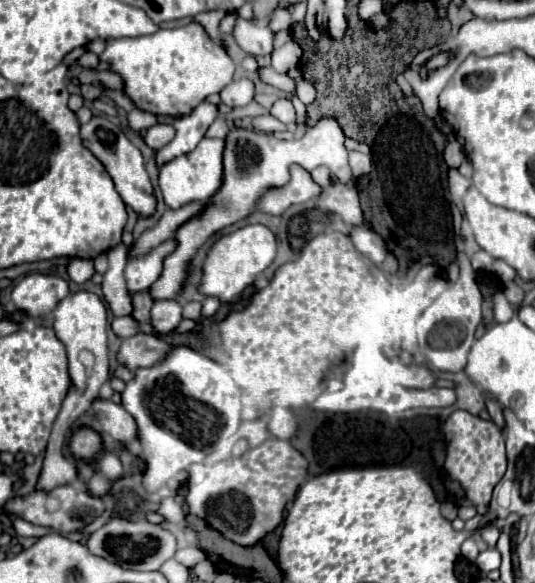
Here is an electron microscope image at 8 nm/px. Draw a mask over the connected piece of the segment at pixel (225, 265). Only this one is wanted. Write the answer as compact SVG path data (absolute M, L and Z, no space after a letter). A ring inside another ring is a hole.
M260 223L244 225L228 235L222 235L210 245L208 259L204 259L200 265L202 279L198 291L204 297L216 297L220 303L236 305L240 303L244 289L250 287L264 269L268 269L268 265L274 261L274 255L276 255L276 237L266 225Z

